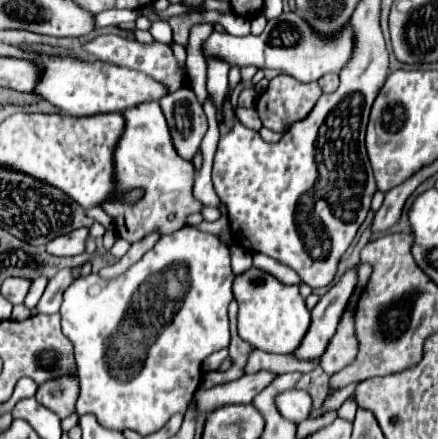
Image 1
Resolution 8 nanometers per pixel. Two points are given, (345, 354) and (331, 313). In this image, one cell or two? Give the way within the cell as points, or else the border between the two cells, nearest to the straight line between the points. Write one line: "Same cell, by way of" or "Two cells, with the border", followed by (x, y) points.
Two cells, with the border (320, 358), (326, 352), (330, 340), (336, 334), (340, 320), (349, 304)

